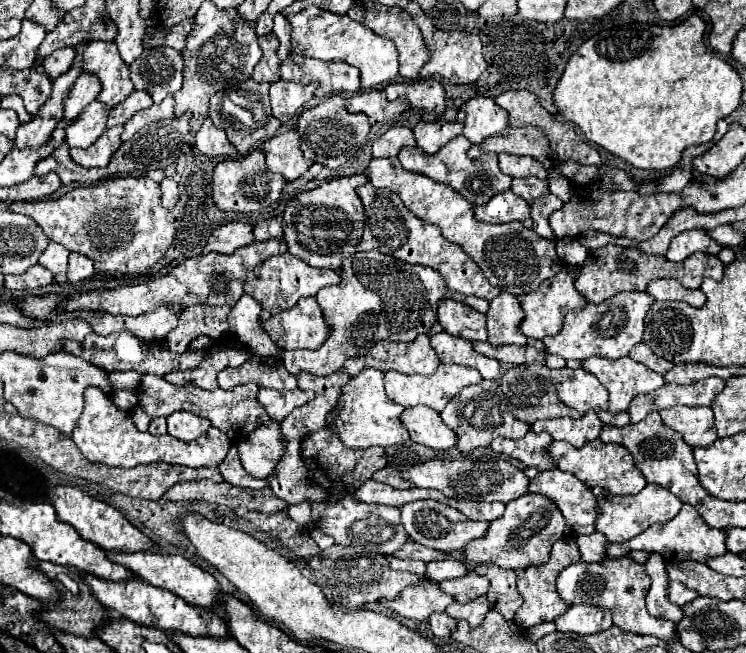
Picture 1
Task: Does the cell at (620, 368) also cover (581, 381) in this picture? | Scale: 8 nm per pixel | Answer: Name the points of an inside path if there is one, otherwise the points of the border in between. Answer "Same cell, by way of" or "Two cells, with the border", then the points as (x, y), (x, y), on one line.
Two cells, with the border (582, 367), (586, 372), (594, 374), (606, 387), (606, 390), (608, 390), (608, 411)

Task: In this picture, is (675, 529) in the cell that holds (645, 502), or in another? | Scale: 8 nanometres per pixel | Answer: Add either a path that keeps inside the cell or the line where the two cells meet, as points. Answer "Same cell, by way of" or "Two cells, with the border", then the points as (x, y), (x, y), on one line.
Two cells, with the border (609, 543), (629, 542), (638, 534), (642, 534), (650, 526), (669, 522), (680, 512), (683, 503)

